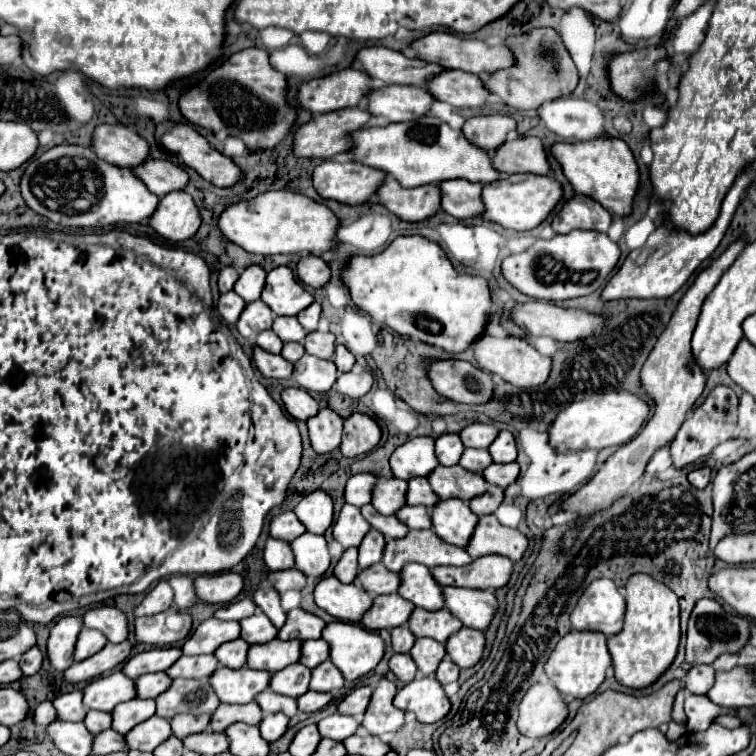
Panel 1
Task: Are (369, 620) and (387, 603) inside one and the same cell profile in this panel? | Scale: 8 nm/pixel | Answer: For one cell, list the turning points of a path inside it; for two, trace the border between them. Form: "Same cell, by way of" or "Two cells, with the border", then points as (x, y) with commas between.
Same cell, by way of (377, 621)

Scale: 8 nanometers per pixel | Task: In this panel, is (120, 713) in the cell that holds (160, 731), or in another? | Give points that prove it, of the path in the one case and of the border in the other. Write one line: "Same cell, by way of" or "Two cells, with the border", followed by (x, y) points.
Two cells, with the border (124, 735), (128, 734), (140, 722), (144, 722), (144, 720), (148, 720), (148, 718), (155, 715)

